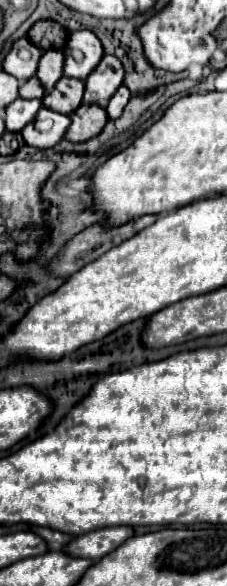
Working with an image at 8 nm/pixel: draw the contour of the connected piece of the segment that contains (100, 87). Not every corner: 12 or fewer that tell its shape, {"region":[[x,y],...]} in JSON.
{"region":[[106,54],[86,80],[84,102],[106,108],[124,66]]}

